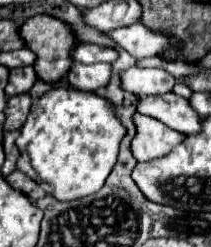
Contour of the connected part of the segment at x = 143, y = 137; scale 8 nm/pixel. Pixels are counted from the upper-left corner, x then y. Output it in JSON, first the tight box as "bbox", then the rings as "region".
{"bbox":[132,114,186,162],"region":[[[134,114],[134,122],[136,122],[136,136],[132,140],[132,154],[138,162],[150,162],[162,158],[186,140],[184,134],[164,126],[162,122],[156,122],[156,118]]]}

